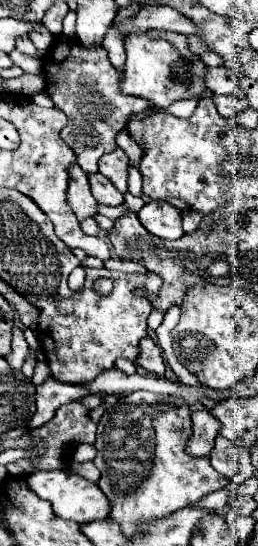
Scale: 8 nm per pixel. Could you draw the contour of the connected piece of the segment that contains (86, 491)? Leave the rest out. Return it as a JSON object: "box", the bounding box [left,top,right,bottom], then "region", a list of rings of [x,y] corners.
{"box":[26,471,110,525],"region":[[[36,471],[36,473],[28,475],[26,479],[28,479],[28,485],[32,485],[32,491],[36,491],[36,495],[40,499],[52,503],[54,515],[58,515],[60,519],[72,519],[72,521],[82,525],[82,523],[92,523],[92,521],[106,519],[110,515],[110,501],[100,491],[100,487],[96,483],[90,483],[90,481],[82,479],[76,473]]]}

